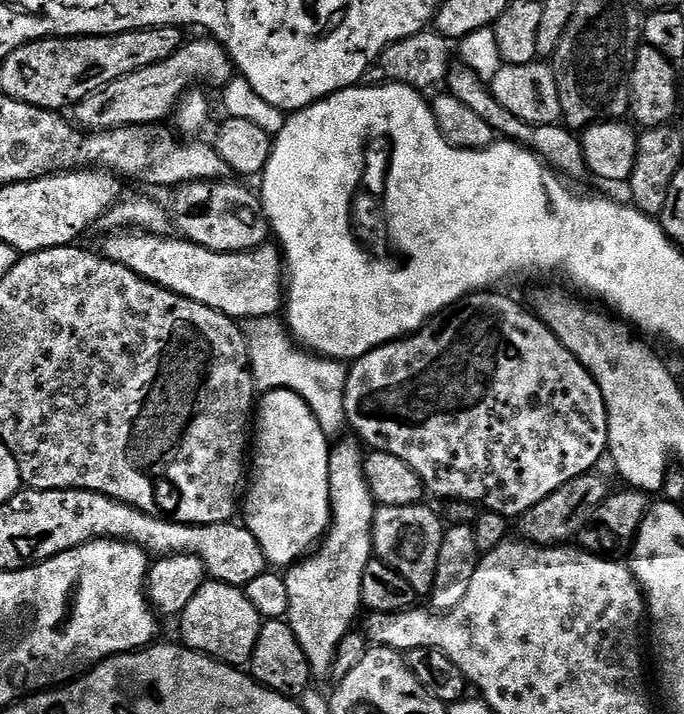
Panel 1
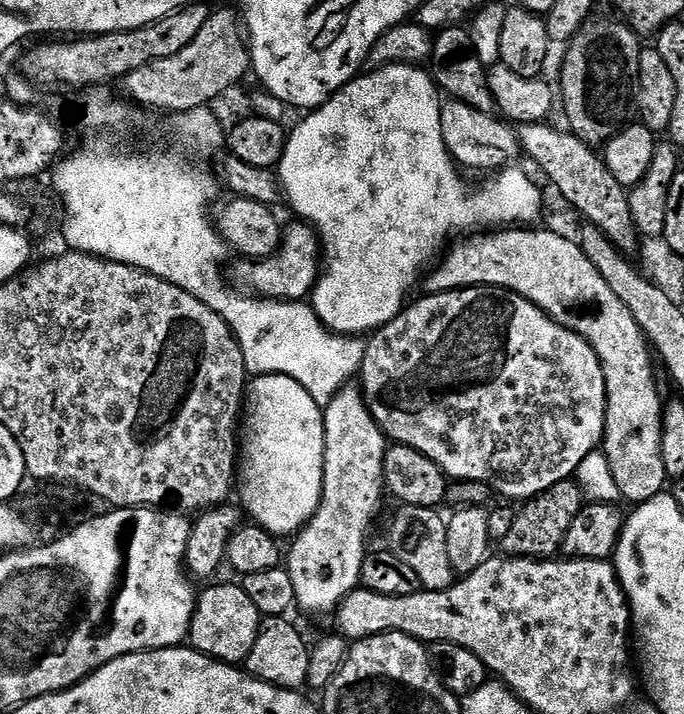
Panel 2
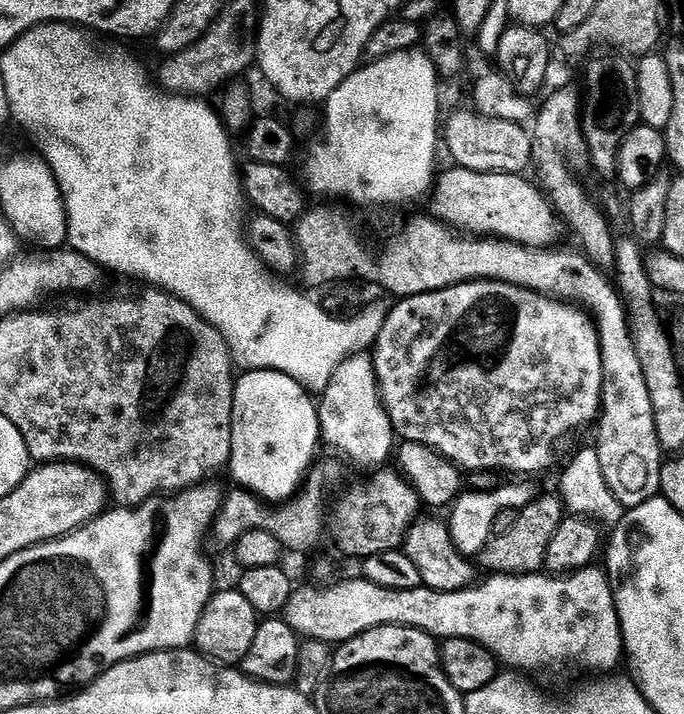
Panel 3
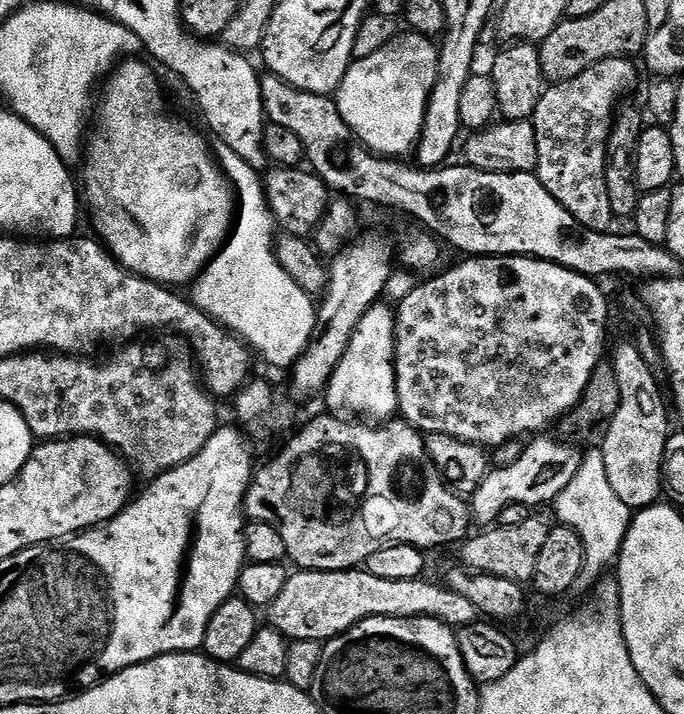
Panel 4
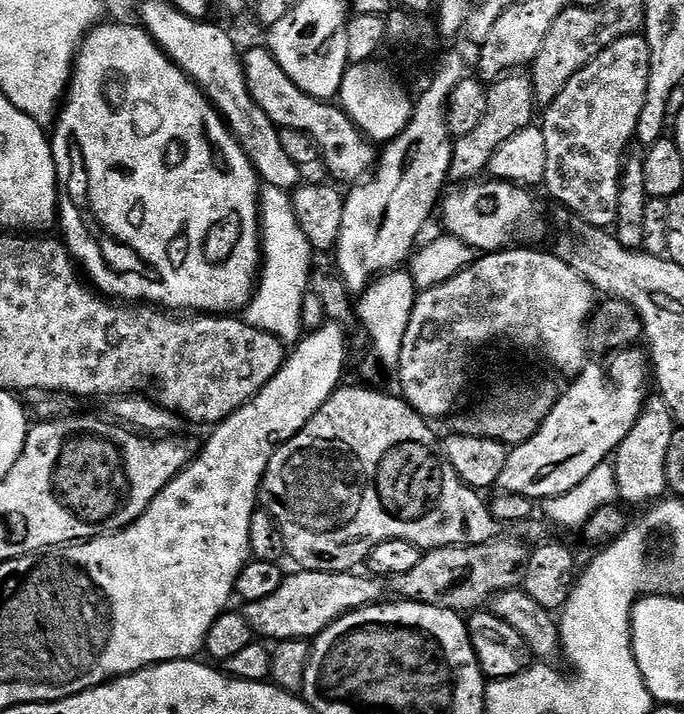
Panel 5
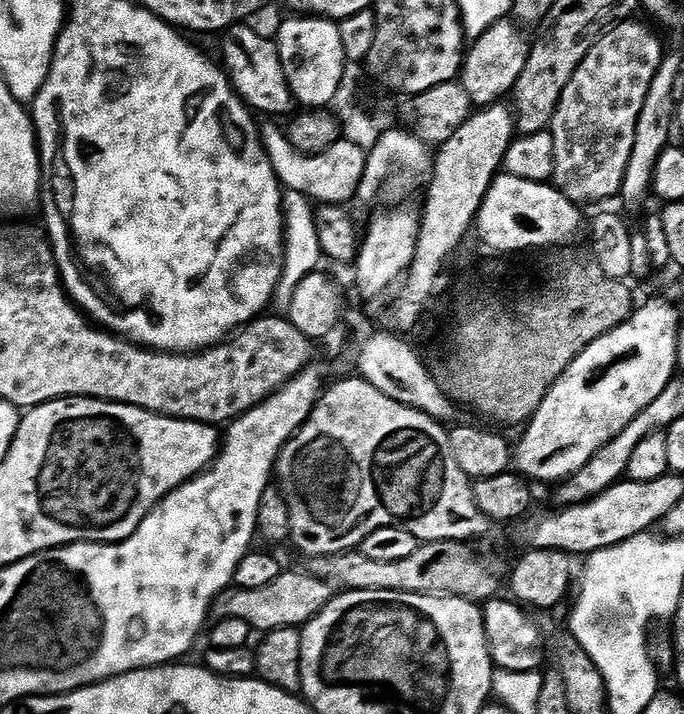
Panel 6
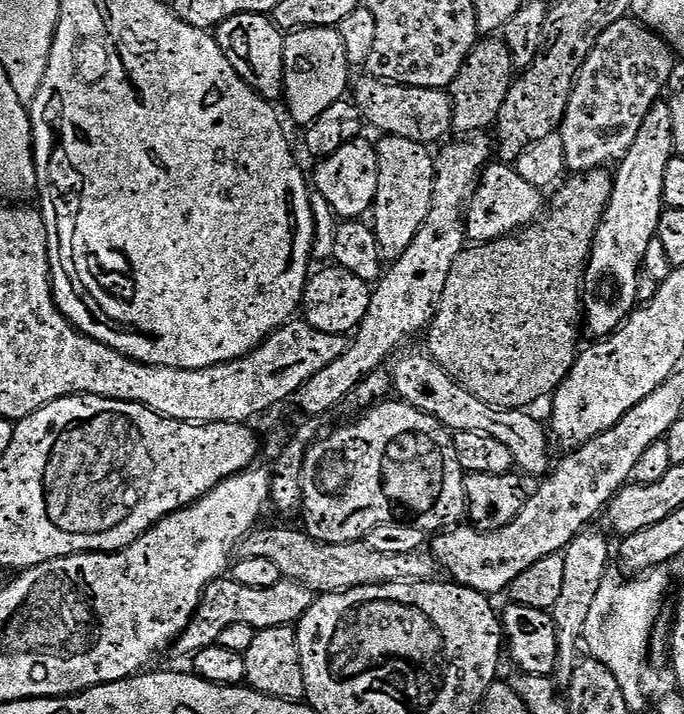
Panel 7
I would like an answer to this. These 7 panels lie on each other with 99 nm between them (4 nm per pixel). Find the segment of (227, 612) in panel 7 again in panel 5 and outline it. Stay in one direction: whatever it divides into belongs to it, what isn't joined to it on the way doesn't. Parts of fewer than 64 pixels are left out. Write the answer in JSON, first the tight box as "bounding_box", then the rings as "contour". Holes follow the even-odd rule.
{"bounding_box":[242,570,386,642],"contour":[[[296,570],[296,573],[285,575],[284,581],[282,582],[282,586],[278,586],[278,590],[274,590],[274,594],[268,595],[267,598],[258,598],[257,600],[250,600],[247,601],[243,605],[242,611],[245,618],[248,619],[250,622],[250,626],[252,627],[253,633],[257,637],[263,638],[265,641],[268,642],[279,642],[282,640],[307,640],[311,641],[313,638],[319,636],[322,630],[326,630],[329,626],[331,626],[335,620],[338,618],[342,618],[348,612],[353,612],[354,610],[358,610],[359,608],[366,607],[367,604],[379,604],[381,603],[382,597],[380,596],[384,592],[386,592],[386,584],[383,579],[380,578],[373,578],[371,575],[363,574],[364,576],[356,576],[360,575],[357,574],[355,571],[350,572],[305,572],[303,570]]]}

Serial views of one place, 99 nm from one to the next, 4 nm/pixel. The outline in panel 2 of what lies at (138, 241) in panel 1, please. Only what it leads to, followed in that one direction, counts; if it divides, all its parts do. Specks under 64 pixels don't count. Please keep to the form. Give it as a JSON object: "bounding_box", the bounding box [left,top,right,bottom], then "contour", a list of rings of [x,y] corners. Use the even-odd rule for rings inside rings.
{"bounding_box":[231,223,322,302],"contour":[[[285,223],[280,238],[280,249],[265,260],[240,262],[232,272],[231,283],[237,289],[265,300],[295,300],[304,302],[311,297],[312,289],[322,271],[322,249],[320,238],[310,224]]]}

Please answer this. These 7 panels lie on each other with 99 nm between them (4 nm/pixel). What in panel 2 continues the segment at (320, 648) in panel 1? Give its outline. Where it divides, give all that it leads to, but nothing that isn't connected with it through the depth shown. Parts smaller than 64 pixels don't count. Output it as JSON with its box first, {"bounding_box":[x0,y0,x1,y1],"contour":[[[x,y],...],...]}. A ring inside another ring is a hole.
{"bounding_box":[286,386,386,616],"contour":[[[345,386],[334,399],[323,405],[324,414],[324,481],[322,482],[322,494],[320,495],[320,508],[313,514],[303,529],[296,533],[291,541],[292,549],[286,552],[286,567],[290,574],[290,582],[294,582],[294,594],[299,611],[313,612],[314,615],[320,616],[323,612],[328,614],[335,613],[341,602],[361,583],[360,571],[364,565],[364,557],[369,551],[368,535],[372,532],[372,523],[376,520],[376,515],[380,512],[380,499],[385,499],[386,489],[384,486],[384,450],[386,447],[386,437],[384,431],[374,422],[368,412],[368,407],[364,401],[364,394],[356,386]]]}

